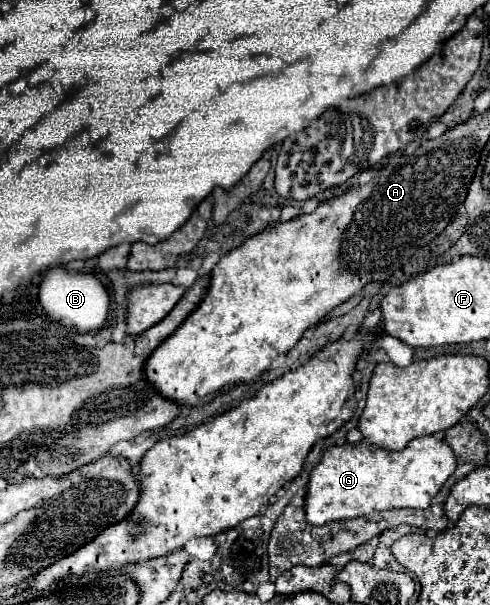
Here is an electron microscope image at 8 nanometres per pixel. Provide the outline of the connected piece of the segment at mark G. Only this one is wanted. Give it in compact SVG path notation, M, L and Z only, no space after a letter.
M439 437L413 439L405 451L385 451L371 443L329 447L311 471L305 513L311 525L355 519L395 507L427 509L457 467L453 449Z

